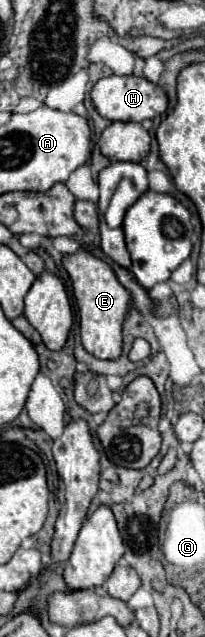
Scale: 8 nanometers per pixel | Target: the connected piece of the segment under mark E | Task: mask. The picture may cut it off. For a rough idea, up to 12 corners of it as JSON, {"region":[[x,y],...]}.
{"region":[[88,251],[62,257],[88,353],[118,359],[130,293]]}

